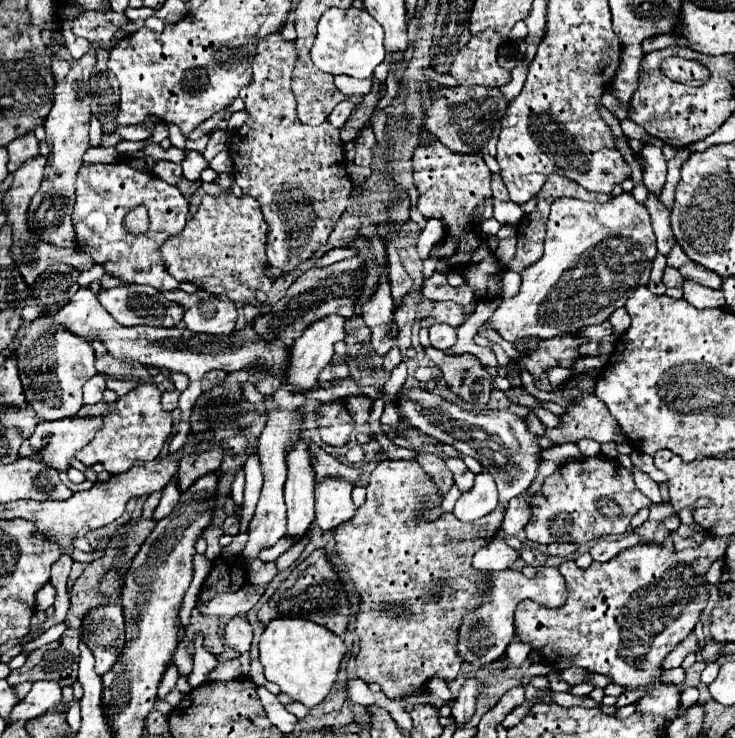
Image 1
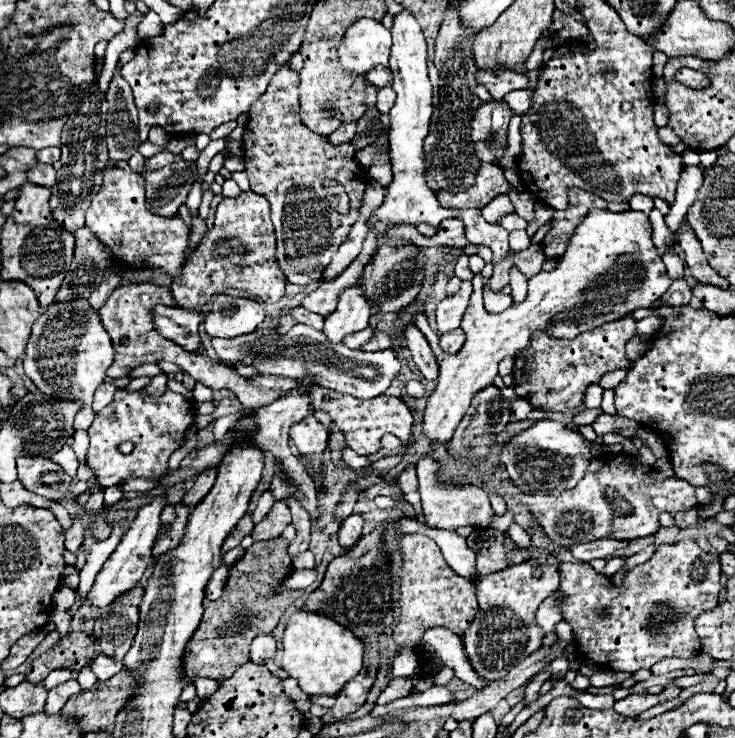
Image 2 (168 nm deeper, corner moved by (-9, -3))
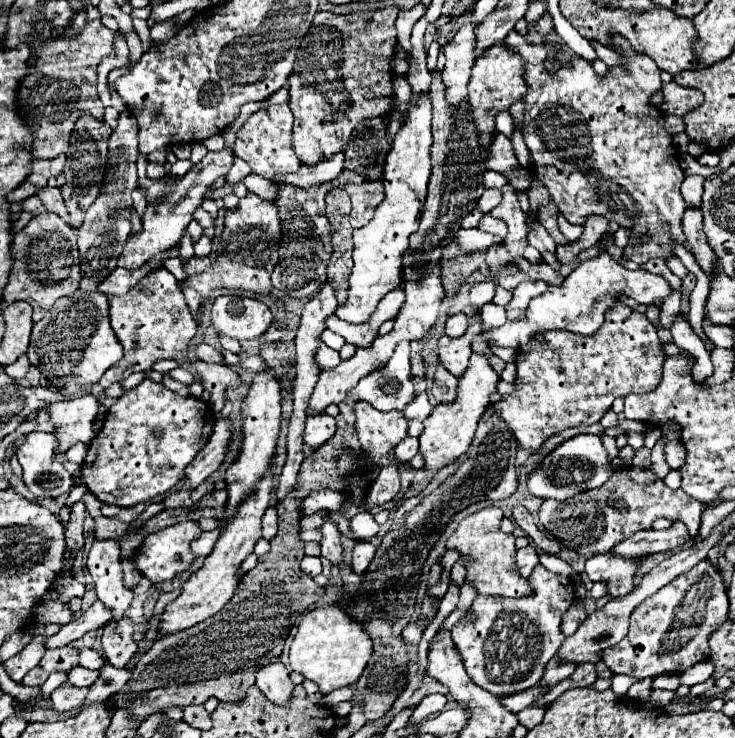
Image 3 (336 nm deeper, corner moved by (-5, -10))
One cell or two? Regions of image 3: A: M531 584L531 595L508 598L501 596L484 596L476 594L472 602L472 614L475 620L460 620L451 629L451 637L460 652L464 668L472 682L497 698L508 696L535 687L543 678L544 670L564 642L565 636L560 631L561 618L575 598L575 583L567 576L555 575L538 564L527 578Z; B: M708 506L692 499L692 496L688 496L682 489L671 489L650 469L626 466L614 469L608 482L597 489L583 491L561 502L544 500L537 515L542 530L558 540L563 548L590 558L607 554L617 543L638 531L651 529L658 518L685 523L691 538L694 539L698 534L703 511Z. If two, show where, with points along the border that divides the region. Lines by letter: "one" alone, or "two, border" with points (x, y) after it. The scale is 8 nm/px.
A: one
B: one

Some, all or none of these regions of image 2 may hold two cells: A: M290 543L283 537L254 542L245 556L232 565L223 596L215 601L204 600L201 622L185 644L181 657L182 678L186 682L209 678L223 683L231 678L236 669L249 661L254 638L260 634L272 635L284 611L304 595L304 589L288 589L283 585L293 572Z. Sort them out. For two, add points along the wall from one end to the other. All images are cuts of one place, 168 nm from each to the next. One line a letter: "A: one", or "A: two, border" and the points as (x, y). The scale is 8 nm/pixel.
A: one

